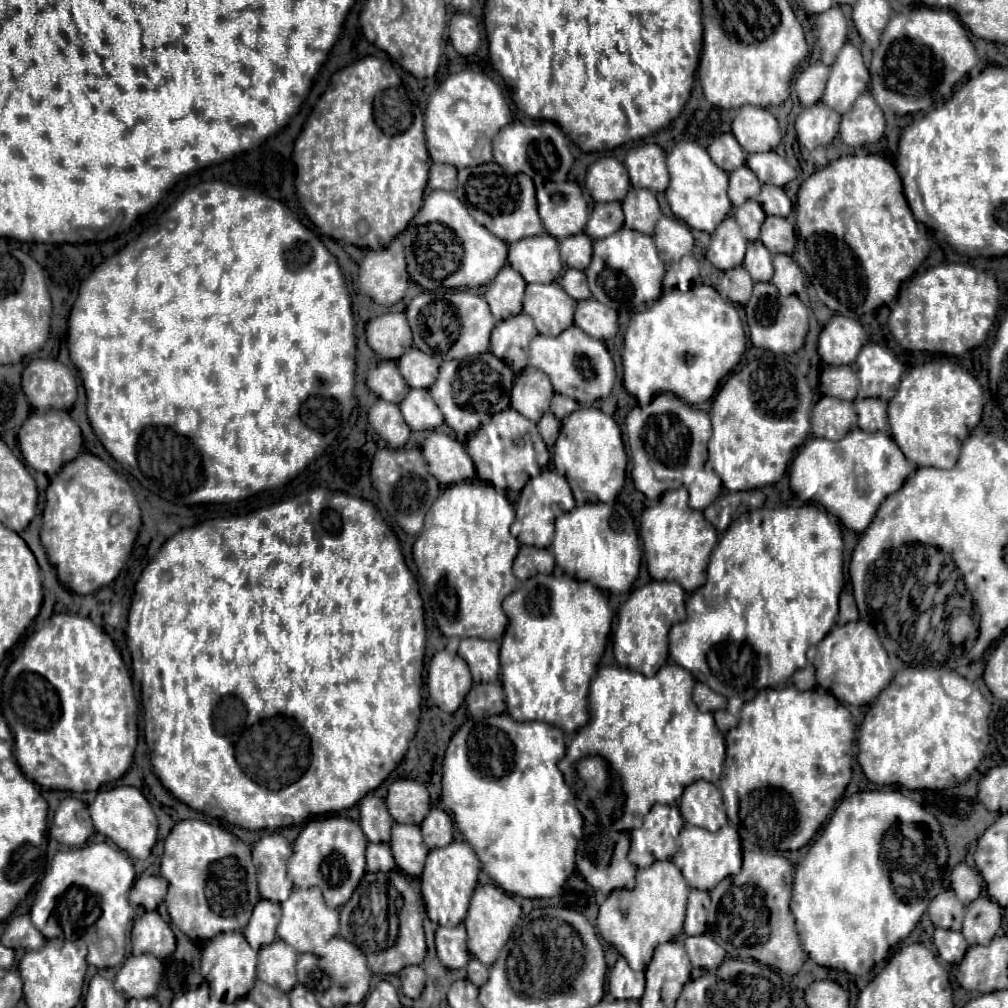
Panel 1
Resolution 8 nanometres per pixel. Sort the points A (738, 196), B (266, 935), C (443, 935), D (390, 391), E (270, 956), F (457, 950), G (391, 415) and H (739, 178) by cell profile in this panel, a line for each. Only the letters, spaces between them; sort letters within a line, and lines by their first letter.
A H
B
C F
D
E
G

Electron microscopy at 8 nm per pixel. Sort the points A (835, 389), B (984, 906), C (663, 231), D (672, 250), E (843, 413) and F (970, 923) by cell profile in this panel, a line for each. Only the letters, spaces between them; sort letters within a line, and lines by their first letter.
A
B F
C D
E

